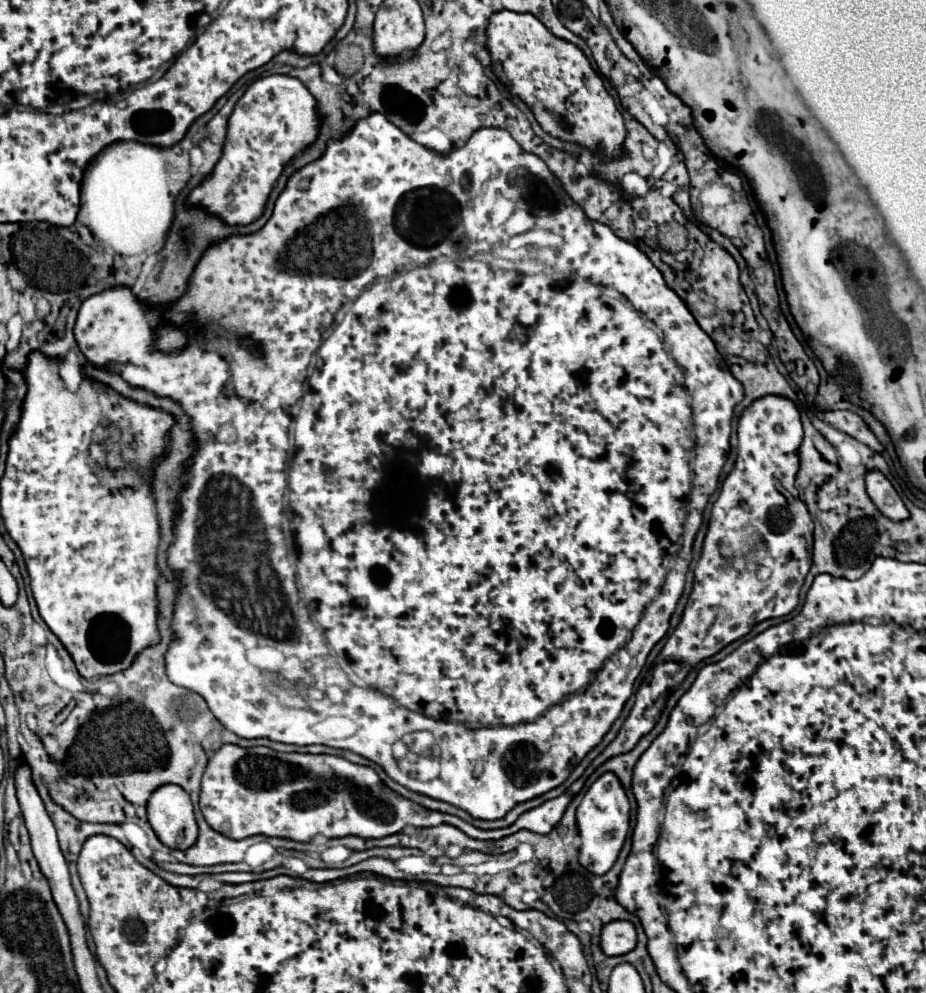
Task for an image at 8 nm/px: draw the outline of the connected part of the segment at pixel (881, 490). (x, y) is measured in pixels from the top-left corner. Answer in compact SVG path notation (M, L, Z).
M869 471L865 477L867 483L867 493L871 497L871 501L875 503L875 507L891 521L905 521L909 519L909 511L903 505L901 497L897 495L897 491L893 489L893 485L885 479L883 473L879 471Z

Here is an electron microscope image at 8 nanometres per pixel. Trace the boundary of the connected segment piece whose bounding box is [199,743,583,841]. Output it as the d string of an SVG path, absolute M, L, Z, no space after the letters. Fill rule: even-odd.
M223 745L209 761L201 779L201 797L199 797L199 809L205 817L205 821L219 831L225 837L231 839L245 839L251 835L267 835L267 837L285 837L293 841L311 841L315 835L325 835L325 837L345 837L345 835L359 835L359 837L387 837L393 833L399 833L405 825L413 827L435 827L441 823L449 823L457 829L461 829L465 835L473 839L503 839L507 835L517 833L519 829L527 829L539 835L547 835L563 817L569 801L581 791L583 779L573 783L565 795L559 795L559 799L545 801L543 805L523 813L511 827L505 829L495 829L495 831L483 831L477 829L463 819L455 815L447 815L441 811L431 811L425 809L399 793L391 791L379 775L365 765L355 765L343 757L335 755L307 755L307 753L277 753L269 747L239 747L239 745Z

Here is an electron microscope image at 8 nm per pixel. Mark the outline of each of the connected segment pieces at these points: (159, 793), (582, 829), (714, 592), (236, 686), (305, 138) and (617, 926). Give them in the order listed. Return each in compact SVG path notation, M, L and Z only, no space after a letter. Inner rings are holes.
M161 785L147 801L147 819L159 837L171 849L187 849L197 841L197 823L193 803L179 785Z
M605 773L589 787L577 809L577 827L581 835L579 863L593 875L605 875L617 861L629 831L629 799L613 773Z
M765 395L753 401L741 413L737 433L737 461L733 471L723 481L717 501L713 503L709 519L711 523L703 541L701 559L695 567L695 583L687 599L683 617L657 657L651 685L639 687L635 705L615 741L609 743L601 753L601 763L605 763L605 759L611 759L613 755L623 755L625 751L631 751L639 743L639 739L655 727L663 711L659 707L653 709L655 703L665 697L671 687L683 681L697 663L719 653L731 641L747 635L757 623L791 613L799 603L801 585L813 563L811 551L815 529L805 503L797 497L795 485L787 483L787 479L797 477L799 471L797 455L803 441L799 409L791 399L783 395ZM777 477L781 485L785 485L789 495L777 489ZM745 525L757 527L757 531L767 539L769 557L761 559L759 563L759 567L769 569L767 579L763 579L759 571L729 571L723 555L719 553L719 543L725 537L727 529L741 529Z
M373 113L373 115L369 115L369 117L367 117L367 119L361 119L361 121L359 121L359 123L357 123L357 125L355 125L355 127L353 127L353 131L351 131L351 133L349 133L349 135L347 135L347 137L345 137L345 139L341 139L341 141L331 141L331 143L329 143L329 145L327 145L327 151L325 151L325 155L323 155L323 157L321 157L321 159L317 159L317 161L315 161L315 163L311 163L311 165L307 165L307 167L303 167L303 169L301 169L301 171L297 171L297 173L295 173L295 175L293 175L293 177L291 177L291 179L289 179L289 183L287 183L287 187L285 187L285 191L283 191L283 193L281 193L281 195L279 195L279 199L277 199L277 201L275 201L275 211L273 211L273 217L271 217L271 219L269 219L269 221L267 221L267 225L265 225L265 227L263 227L263 229L261 229L261 231L257 231L257 233L253 233L253 235L247 235L247 237L231 237L231 239L227 239L227 241L225 241L225 243L221 243L221 245L217 245L217 247L211 247L211 249L209 249L209 251L207 251L207 253L205 253L205 255L203 255L203 259L201 259L201 261L199 261L199 265L197 265L197 269L195 269L195 273L193 273L193 279L191 279L191 287L189 287L189 291L187 291L187 293L185 293L185 295L183 295L183 297L181 297L181 299L179 299L179 301L177 301L177 303L175 303L175 305L173 305L173 307L171 307L171 309L169 309L169 311L165 311L165 315L167 315L167 319L171 319L171 321L173 321L173 323L177 323L177 325L181 325L181 323L183 323L183 321L185 321L185 317L189 317L189 315L197 315L197 321L199 321L199 323L203 323L203 325L207 325L207 327L205 327L205 331L203 331L203 333L201 333L201 335L197 335L197 341L193 341L193 343L191 343L191 345L189 345L189 347L187 347L187 349L185 349L185 351L181 351L181 353L155 353L155 351L151 351L151 345L153 345L153 327L155 327L155 323L157 323L157 319L159 319L159 315L161 315L161 313L159 313L159 311L155 311L155 309L147 309L147 307L143 307L143 305L141 305L141 303L137 303L137 299L135 299L135 295L133 295L133 293L131 293L131 291L129 291L129 289L127 289L127 287L115 287L115 289L107 289L107 291L103 291L103 293L97 293L97 295L93 295L93 297L89 297L89 299L85 299L85 301L83 301L83 305L81 305L81 309L79 309L79 315L77 315L77 321L75 321L75 329L73 329L73 333L75 333L75 341L77 341L77 347L79 347L79 351L81 351L81 353L83 353L83 355L85 355L85 359L87 359L87 363L91 363L91 365L95 365L95 367L99 367L99 369L107 369L107 371L115 371L115 373L117 373L117 375L121 375L121 377L123 377L123 379L125 379L125 381L127 381L127 383L129 383L129 385L131 385L131 387L139 387L139 389L145 389L145 391L149 391L149 393L153 393L153 395L155 395L155 397L169 397L169 399L171 399L171 401L175 401L175 403L179 403L179 405L181 405L181 407L183 407L183 411L185 411L185 415L187 415L187 417L189 417L189 419L191 419L191 431L193 431L193 437L195 437L195 449L193 449L193 455L191 455L191 463L189 463L189 467L187 467L187 473L189 473L189 475L187 475L187 483L185 483L185 487L183 487L183 489L181 489L181 493L179 493L179 495L177 495L177 497L175 497L175 503L177 503L177 505L179 505L179 507L177 507L177 513L175 513L175 515L173 515L173 535L175 535L175 539L173 539L173 543L171 543L171 545L169 545L169 549L167 549L167 567L169 567L169 571L171 571L171 573L173 573L173 575L175 575L175 577L179 577L179 591L177 591L177 597L175 597L175 607L173 607L173 619L171 619L171 631L173 631L173 641L171 641L171 643L169 643L169 647L167 647L167 653L165 653L165 657L163 657L163 659L165 659L165 673L167 673L167 677L169 677L169 681L173 681L173 683L175 683L175 685L181 685L181 687L187 687L187 689L191 689L191 691L195 691L195 693L199 693L199 695L201 695L201 697L203 697L203 699L205 699L205 701L207 701L207 705L209 705L209 709L211 709L211 711L213 711L213 715L215 715L215 717L217 717L217 719L219 719L219 721L221 721L221 725L223 725L223 727L225 727L225 729L229 729L229 731L233 731L233 733L235 733L235 735L239 735L239 737L245 737L245 739L255 739L255 737L267 737L267 739L271 739L271 741L279 741L279 743L293 743L293 745L311 745L311 743L323 743L323 745L327 745L327 747L339 747L339 749L349 749L349 751L353 751L353 753L357 753L357 755L363 755L363 757L367 757L367 759L371 759L371 761L373 761L373 763L377 763L377 765L381 765L381 767L383 767L383 769L385 769L385 773L387 773L387 775L389 775L389 777L391 777L391 779L393 779L393 781L397 781L397 783L399 783L399 785L403 785L403 787L407 787L407 789L411 789L411 791L415 791L415 793L421 793L421 795L427 795L427 797L431 797L431 799L439 799L439 801L445 801L445 803L451 803L451 805L455 805L455 807L459 807L459 809L463 809L463 811L467 811L467 813L469 813L469 815L471 815L471 817L475 817L475 819L489 819L489 821L491 821L491 819L503 819L503 817L505 817L505 815L507 815L507 813L509 813L509 811L511 811L511 809L513 809L513 807L515 807L515 805L519 805L519 803L523 803L523 801L529 801L529 799L535 799L535 797L539 797L539 795L543 795L543 793L547 793L547 791L551 791L551 789L553 789L553 787L559 787L559 785L561 785L561 783L563 783L563 781L565 781L565 779L567 779L567 777L569 777L569 775L571 775L571 771L573 771L573 769L575 769L575 765L577 765L577 763L579 763L579 761L581 761L581 759L583 759L583 757L585 757L585 755L587 755L587 753L589 753L589 749L593 749L593 747L595 747L595 745L599 745L599 743L601 743L601 739L603 739L603 735L605 735L605 733L607 733L607 731L609 731L609 729L611 729L611 725L613 725L613 721L615 721L615 719L617 719L617 717L619 717L619 713L621 713L621 709L623 709L623 705L625 705L625 701L627 701L627 699L629 699L629 697L631 697L631 693L633 693L633 683L635 683L635 679L637 679L637 675L639 675L639 673L641 673L641 669L643 669L643 665L645 665L645 661L647 661L647 655L649 655L649 653L651 653L651 649L653 649L653 647L655 647L655 643L659 643L659 641L661 641L661 639L663 639L663 635L665 635L665 633L667 633L667 629L669 629L669 619L671 619L671 613L673 613L673 611L675 611L675 605L677 605L677 601L679 601L679 597L681 597L681 591L683 591L683 585L685 585L685 573L687 573L687 569L689 569L689 561L691 561L691 545L693 545L693 543L694 543L694 539L695 539L695 533L697 533L697 532L698 532L698 530L699 530L699 525L701 525L701 519L703 519L703 509L705 509L705 505L707 505L707 501L709 501L709 495L711 495L711 493L713 493L713 491L715 491L715 489L717 489L717 483L719 483L719 473L721 473L721 469L723 469L723 463L725 463L725 459L727 459L727 453L729 453L729 433L731 433L731 417L733 417L733 407L735 407L735 405L737 405L737 403L739 403L739 401L741 401L741 399L743 399L743 387L741 387L741 383L739 383L739 381L737 381L737 379L735 379L735 377L733 377L733 375L731 375L731 371L729 371L729 367L727 367L727 363L725 363L725 361L723 361L723 357L721 357L721 355L719 355L719 351L717 351L717 349L715 349L715 343L713 343L713 341L711 341L711 337L709 337L709 335L707 335L707 333L705 333L705 331L703 331L703 329L701 329L701 327L699 327L699 323L697 323L697 321L695 321L695 317L693 317L693 315L691 315L691 311L689 311L689 309L687 309L687 305L685 305L685 301L683 301L683 299L681 299L681 297L679 297L679 295L677 295L677 293L675 293L675 291L673 291L673 289L669 289L669 287L667 287L667 283L665 283L665 279L663 279L663 275L661 275L661 271L659 271L659 269L657 269L657 267L655 267L655 265L653 265L653 263L651 263L651 261L649 261L649 257L647 257L647 255L645 255L645 253L643 253L643 251L641 251L641 249L639 249L639 247L637 247L637 245L633 245L633 243L629 243L629 241L625 241L625 243L621 243L621 237L617 237L617 235L615 235L615 233L613 233L613 231L611 231L611 229L609 229L609 227L607 227L607 225L603 225L603 223L597 223L597 221L591 221L591 219L587 219L587 215L585 215L585 213L583 213L583 209L581 209L581 207L579 207L579 205L577 205L577 203L575 203L575 201L573 201L573 199L571 199L571 197L569 197L569 195L567 195L567 193L565 193L565 189L563 189L563 185L561 185L561 183L559 183L559 179L557 179L557 177L555 177L555 175L551 175L551 171L549 171L549 169L547 169L547 165L545 165L545 163L543 163L543 161L541 161L541 159L539 159L539 157L537 157L537 155L531 155L531 153L527 153L527 151L523 151L523 149L521 149L521 147L519 147L519 145L517 145L517 141L515 141L515 139L513 139L513 137L511 137L511 135L509 135L509 133L507 133L507 131L505 131L505 129L495 129L495 127L493 127L493 129L479 129L479 131L475 131L475 133L473 133L473 137L471 137L471 139L469 139L469 141L467 141L467 143L465 143L465 145L459 145L459 147L455 147L455 149L453 149L453 151L451 151L451 153L449 153L449 155L435 155L435 153L433 153L433 151L429 151L429 149L425 149L425 147L423 147L423 145L419 145L419 143L415 143L415 141L413 141L413 139L409 139L409 137L407 137L407 135L405 135L405 133L403 133L403 131L401 131L401 129L399 129L399 127L395 127L395 125L393 125L393 123L391 123L391 121L387 121L387 117L385 117L385 115L381 115L381 113ZM503 195L505 195L505 197L509 197L509 198L512 198L512 199L514 199L514 201L516 201L516 206L515 206L515 211L516 211L516 210L518 210L518 209L521 209L521 208L525 208L525 207L527 207L527 209L529 209L529 211L531 211L531 213L537 213L537 217L538 217L538 220L537 220L537 221L536 221L536 224L535 224L535 227L534 227L534 228L533 228L533 229L531 229L531 231L528 231L528 232L527 232L527 233L524 233L524 234L519 234L519 235L513 235L513 237L511 237L511 235L509 235L509 233L507 233L507 231L505 231L505 230L504 230L504 229L505 229L505 228L504 228L504 223L505 223L505 222L504 222L504 220L503 220L503 219L502 219L502 218L500 218L500 217L499 217L499 216L498 216L498 215L497 215L497 212L498 212L498 210L499 210L499 208L500 208L500 206L501 206L501 205L502 205L502 203L503 203L503 202L504 202L504 198L505 198L505 197L503 197ZM443 256L445 256L445 257L449 257L449 259L457 259L457 258L461 258L461 259L465 259L465 261L445 261L445 263L435 263L435 261L433 261L433 259L437 259L437 257L443 257ZM500 257L502 257L502 258L504 258L504 259L509 259L509 260L512 260L512 261L517 261L517 260L523 260L523 259L525 259L525 258L537 258L537 259L539 259L539 260L543 260L543 261L546 261L546 262L549 262L549 264L550 264L550 265L552 265L552 264L553 264L553 267L555 267L555 268L556 268L556 269L559 269L559 271L567 271L567 273L575 273L575 275L579 275L579 277L581 277L581 279L583 279L583 277L585 277L585 279L583 279L583 281L577 281L577 283L553 283L553 281L551 281L551 279L549 279L549 277L547 277L547 275L543 275L543 273L539 273L539 275L530 275L530 267L529 267L529 268L528 268L528 267L525 267L525 266L524 266L524 263L523 263L523 262L517 262L517 265L516 265L516 263L515 263L515 262L510 262L510 261L508 261L508 260L504 260L504 259L502 259L502 258L500 258ZM243 335L249 335L249 337L251 337L251 339L259 339L259 343L261 343L261 347L263 347L263 357L253 357L253 353L251 353L251 351L249 351L249 349L247 349L247 347L241 347L241 345L239 345L239 343L237 343L237 341L239 341L239 337L243 337ZM499 339L513 339L513 341L515 341L515 339L517 339L517 343L495 343L495 341L499 341ZM317 643L325 643L325 645L327 645L327 651L329 651L329 657L331 657L331 659L335 659L335 661L337 661L337 665L339 665L339 667L341 667L341 669L343 669L343 673L345 673L345 675L347 675L347 677L349 677L349 681L351 681L351 683L353 683L353 685L351 685L351 687L349 687L349 691L347 691L347 693L345 693L345 691L343 691L343 687L339 687L339 685L325 685L325 679L315 679L315 675L313 675L313 651L317 651ZM421 711L431 711L431 719L429 719L429 716L427 716L427 715L425 715L425 713L421 713ZM485 719L487 719L487 727L481 727L481 729L469 729L469 727L467 727L467 725L465 725L465 723L461 723L461 721L485 721ZM337 721L343 721L343 725L341 725L341 729L339 729L339 725L337 725ZM417 729L425 729L425 731L431 731L431 733L433 733L433 737L435 737L435 741L437 741L437 745L439 745L439 747L441 747L441 761L443 761L443 767L441 767L441 773L439 773L439 777L435 777L435 779L433 779L433 781L417 781L417 779L411 779L411 777L409 777L409 775L407 775L407 773L403 773L403 771L401 771L401 769L399 769L399 767L397 767L397 763L395 763L395 757L393 757L393 745L395 745L395 743L397 743L397 741L399 741L399 739L401 739L401 737L403 737L403 735L407 735L407 733L411 733L411 731L417 731ZM545 743L569 743L569 747L545 747ZM535 749L537 749L537 751L541 751L541 755L553 755L553 763L549 763L549 767L545 767L545 771L541 771L541 775L537 775L537 771L533 771L533 769L531 769L531 767L533 767L533 763L537 763L537 757L535 757L535 761L533 761L533 751L535 751Z
M269 75L255 81L245 95L237 101L223 145L223 155L213 167L213 175L195 187L187 199L193 203L205 203L213 215L221 217L227 205L253 205L261 207L261 191L271 191L275 181L281 177L285 165L293 161L299 153L309 149L321 131L321 115L317 101L309 89L299 81L287 75ZM301 123L317 123L317 127L301 127Z
M629 921L607 923L601 931L601 949L609 957L629 953L637 943L637 931Z

